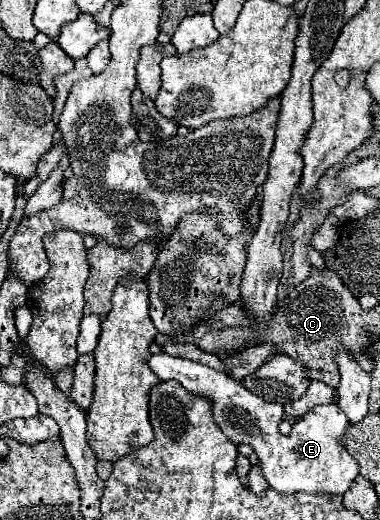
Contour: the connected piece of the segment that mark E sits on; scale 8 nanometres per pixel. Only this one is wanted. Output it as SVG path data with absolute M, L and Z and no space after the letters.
M164 352L152 356L148 364L160 380L174 378L188 392L196 396L204 396L206 400L212 402L214 422L220 426L222 434L236 446L250 444L254 448L262 468L262 476L266 478L272 490L284 496L296 492L338 496L344 494L354 482L354 478L358 476L358 462L348 454L344 446L344 436L350 422L338 404L314 406L306 416L298 418L290 434L282 434L280 432L280 424L284 416L282 404L266 402L264 398L254 396L238 380L228 378L226 374L208 368L200 362L174 358Z

